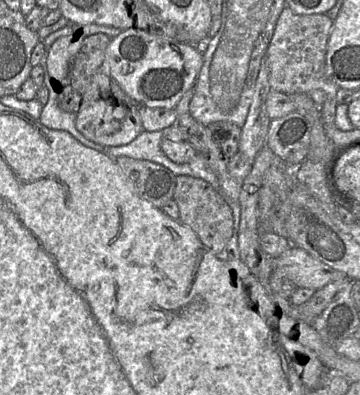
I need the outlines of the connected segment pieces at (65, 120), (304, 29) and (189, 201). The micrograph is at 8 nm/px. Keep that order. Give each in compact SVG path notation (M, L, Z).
M51 83L45 85L49 90L48 102L44 105L39 121L47 128L63 130L70 133L76 140L87 148L106 154L109 147L88 140L76 128L76 113L63 111L58 105L58 92Z
M285 6L278 17L274 33L266 50L269 84L272 90L285 94L309 93L315 89L321 89L325 92L325 101L320 106L323 126L324 124L335 123L335 110L337 106L336 94L339 89L337 84L326 75L326 50L332 26L333 20L326 16L326 14L299 15Z
M183 175L176 178L173 199L179 208L179 221L190 228L209 251L217 255L224 254L233 235L234 221L232 210L221 194L206 181Z

